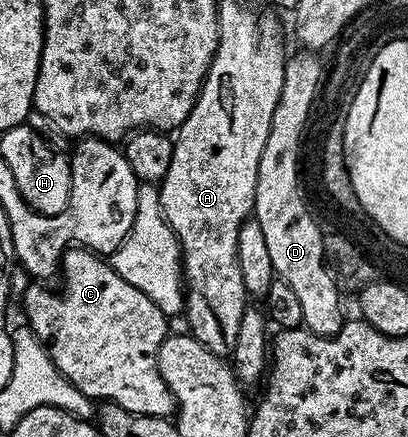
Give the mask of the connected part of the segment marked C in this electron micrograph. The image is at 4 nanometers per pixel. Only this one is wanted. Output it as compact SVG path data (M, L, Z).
M67 248L62 254L60 273L63 278L66 276L66 293L49 293L45 284L30 283L20 297L22 309L26 312L25 324L44 342L52 363L56 363L58 370L84 396L95 402L111 401L124 407L124 411L169 418L176 406L172 391L168 391L168 383L164 383L158 366L160 343L164 343L168 336L168 319L160 307L156 307L144 291L136 291L132 283L124 283L111 265L89 249Z

